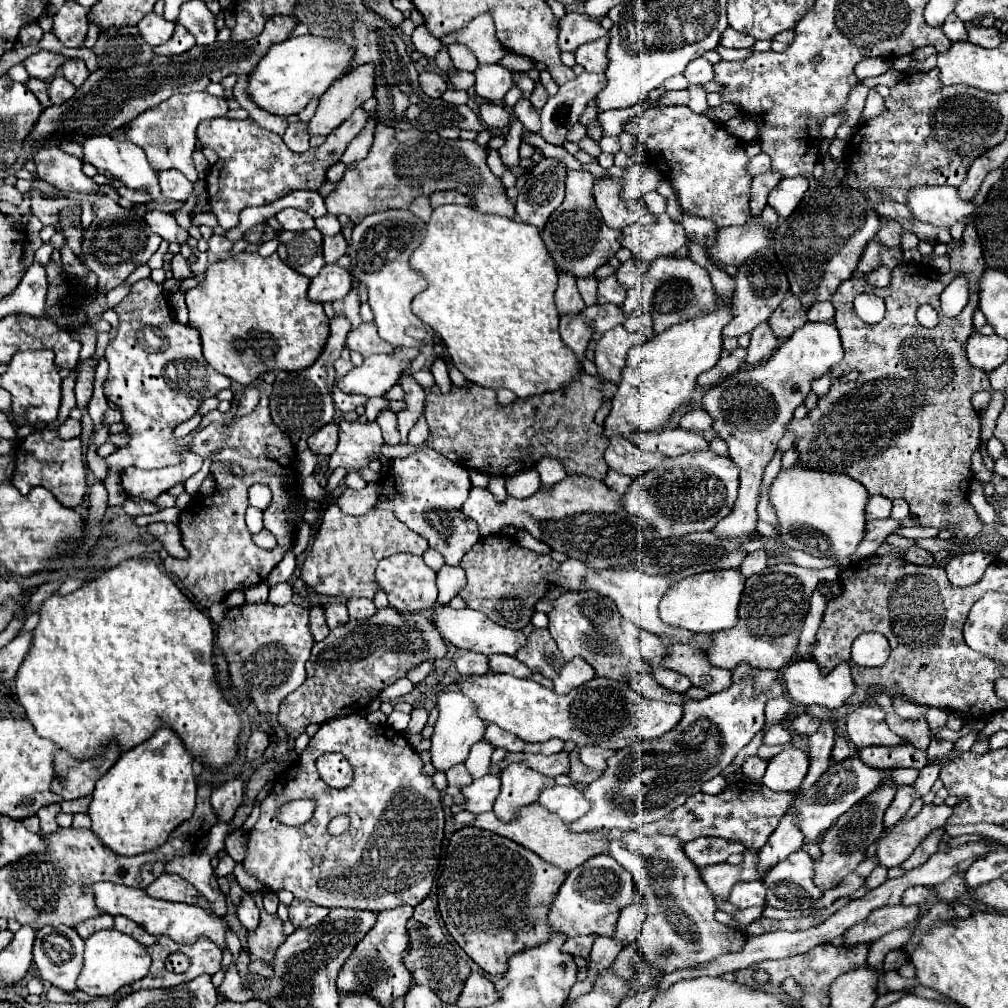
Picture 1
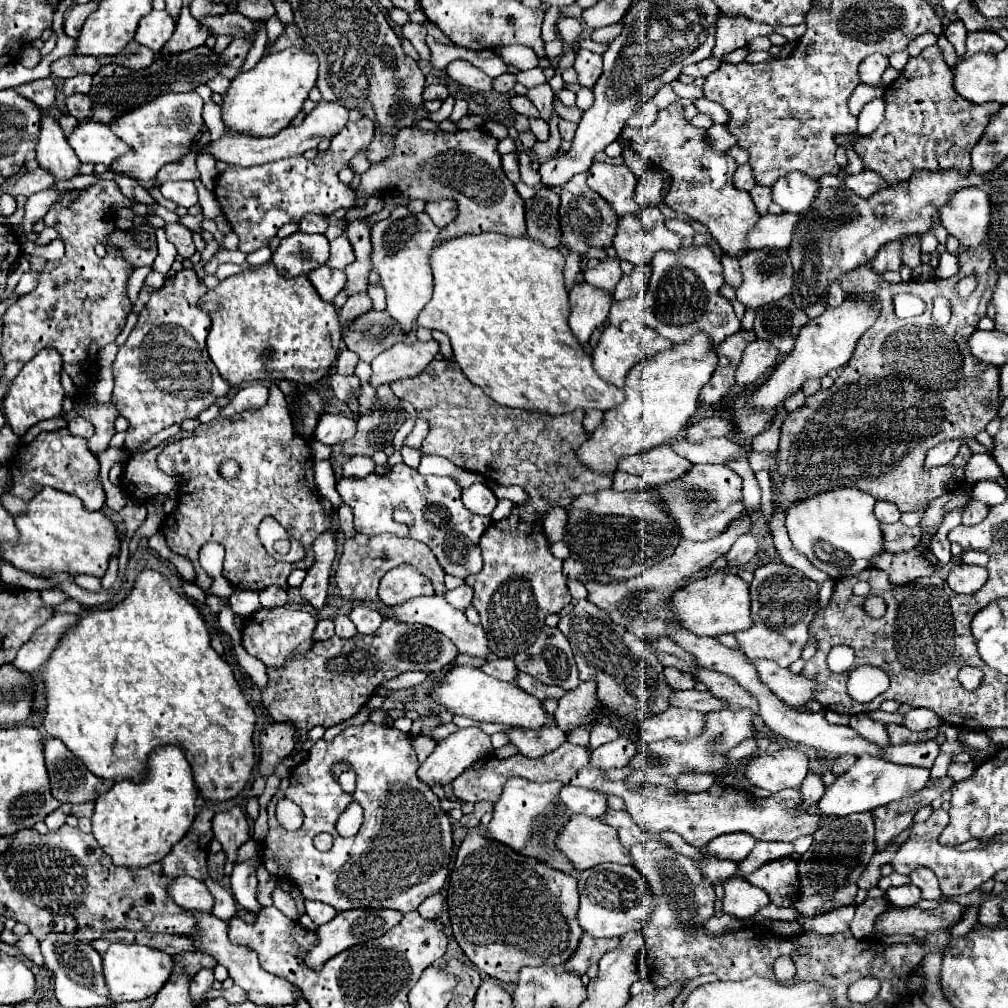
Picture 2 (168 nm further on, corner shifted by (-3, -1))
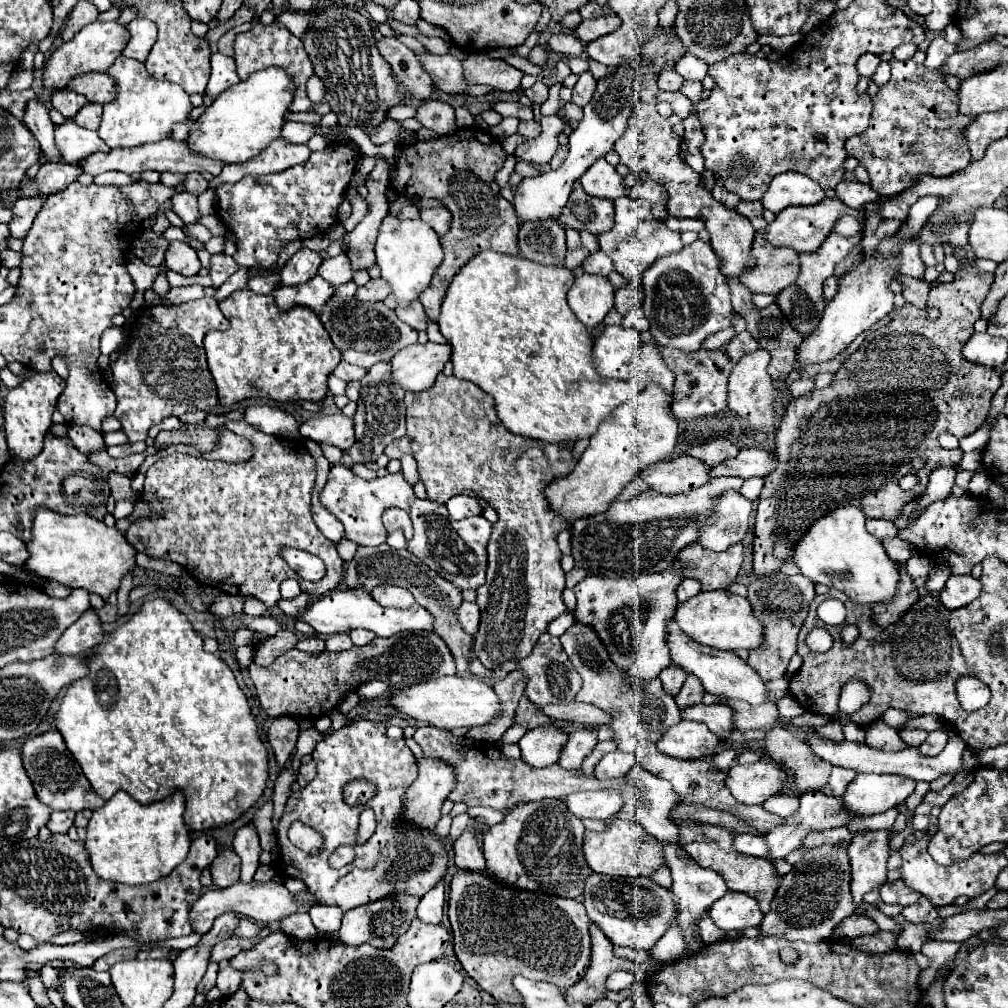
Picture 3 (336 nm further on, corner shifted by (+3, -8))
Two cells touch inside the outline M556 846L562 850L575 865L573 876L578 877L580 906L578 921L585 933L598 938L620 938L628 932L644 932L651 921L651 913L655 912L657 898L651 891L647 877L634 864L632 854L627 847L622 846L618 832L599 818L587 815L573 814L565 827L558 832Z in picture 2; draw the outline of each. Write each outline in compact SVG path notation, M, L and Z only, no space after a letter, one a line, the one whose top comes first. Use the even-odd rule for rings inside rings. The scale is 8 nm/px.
M573 814L565 827L558 832L556 846L562 850L575 865L573 876L578 877L579 872L597 867L602 863L617 863L624 865L634 864L632 854L627 847L622 846L618 832L610 825L602 822L599 818L588 817L587 815Z
M602 863L579 872L578 889L580 892L580 906L578 909L578 921L585 933L598 938L620 938L628 932L644 932L651 921L651 913L655 912L657 898L651 891L647 877L635 864L624 865L617 863Z

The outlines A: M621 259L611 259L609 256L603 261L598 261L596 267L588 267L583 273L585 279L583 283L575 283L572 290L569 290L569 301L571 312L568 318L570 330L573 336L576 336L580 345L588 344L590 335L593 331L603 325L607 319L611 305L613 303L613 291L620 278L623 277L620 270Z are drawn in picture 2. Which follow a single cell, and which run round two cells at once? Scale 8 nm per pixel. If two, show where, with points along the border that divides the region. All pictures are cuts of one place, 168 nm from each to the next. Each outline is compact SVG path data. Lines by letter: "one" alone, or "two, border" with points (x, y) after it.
A: two, border (584, 280), (598, 287), (612, 294)

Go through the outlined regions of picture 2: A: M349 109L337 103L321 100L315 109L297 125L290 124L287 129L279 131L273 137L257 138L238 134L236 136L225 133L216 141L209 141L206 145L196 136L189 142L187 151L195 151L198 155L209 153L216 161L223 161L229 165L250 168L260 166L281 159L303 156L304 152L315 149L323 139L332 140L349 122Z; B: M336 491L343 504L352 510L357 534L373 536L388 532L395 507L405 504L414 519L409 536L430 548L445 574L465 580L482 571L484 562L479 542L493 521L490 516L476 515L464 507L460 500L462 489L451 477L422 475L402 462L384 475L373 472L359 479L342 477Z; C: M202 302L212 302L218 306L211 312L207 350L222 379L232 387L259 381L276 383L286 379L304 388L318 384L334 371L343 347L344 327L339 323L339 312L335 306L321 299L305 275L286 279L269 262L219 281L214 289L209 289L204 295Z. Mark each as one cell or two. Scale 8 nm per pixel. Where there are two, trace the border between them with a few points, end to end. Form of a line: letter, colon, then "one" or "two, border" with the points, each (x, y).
A: one
B: one
C: one

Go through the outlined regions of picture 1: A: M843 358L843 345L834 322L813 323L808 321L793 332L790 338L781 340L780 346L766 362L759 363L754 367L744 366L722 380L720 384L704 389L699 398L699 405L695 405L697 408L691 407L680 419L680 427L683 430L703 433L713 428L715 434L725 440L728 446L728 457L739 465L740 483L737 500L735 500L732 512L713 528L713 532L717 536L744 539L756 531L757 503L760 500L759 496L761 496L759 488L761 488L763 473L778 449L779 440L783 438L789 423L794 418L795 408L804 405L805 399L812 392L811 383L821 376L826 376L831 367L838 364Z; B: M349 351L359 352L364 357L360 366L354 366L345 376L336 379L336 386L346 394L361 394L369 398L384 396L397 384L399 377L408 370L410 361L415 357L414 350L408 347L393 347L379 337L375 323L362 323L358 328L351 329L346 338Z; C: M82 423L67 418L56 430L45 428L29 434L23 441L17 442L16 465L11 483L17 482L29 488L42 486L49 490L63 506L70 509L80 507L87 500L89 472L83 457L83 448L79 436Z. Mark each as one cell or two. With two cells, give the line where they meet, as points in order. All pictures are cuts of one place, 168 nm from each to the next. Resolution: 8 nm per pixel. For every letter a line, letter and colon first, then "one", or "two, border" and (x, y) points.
A: two, border (698, 405), (710, 415), (712, 427)
B: two, border (396, 347), (392, 353), (374, 353), (364, 357)
C: two, border (56, 430), (57, 434), (63, 439), (74, 436), (78, 437)

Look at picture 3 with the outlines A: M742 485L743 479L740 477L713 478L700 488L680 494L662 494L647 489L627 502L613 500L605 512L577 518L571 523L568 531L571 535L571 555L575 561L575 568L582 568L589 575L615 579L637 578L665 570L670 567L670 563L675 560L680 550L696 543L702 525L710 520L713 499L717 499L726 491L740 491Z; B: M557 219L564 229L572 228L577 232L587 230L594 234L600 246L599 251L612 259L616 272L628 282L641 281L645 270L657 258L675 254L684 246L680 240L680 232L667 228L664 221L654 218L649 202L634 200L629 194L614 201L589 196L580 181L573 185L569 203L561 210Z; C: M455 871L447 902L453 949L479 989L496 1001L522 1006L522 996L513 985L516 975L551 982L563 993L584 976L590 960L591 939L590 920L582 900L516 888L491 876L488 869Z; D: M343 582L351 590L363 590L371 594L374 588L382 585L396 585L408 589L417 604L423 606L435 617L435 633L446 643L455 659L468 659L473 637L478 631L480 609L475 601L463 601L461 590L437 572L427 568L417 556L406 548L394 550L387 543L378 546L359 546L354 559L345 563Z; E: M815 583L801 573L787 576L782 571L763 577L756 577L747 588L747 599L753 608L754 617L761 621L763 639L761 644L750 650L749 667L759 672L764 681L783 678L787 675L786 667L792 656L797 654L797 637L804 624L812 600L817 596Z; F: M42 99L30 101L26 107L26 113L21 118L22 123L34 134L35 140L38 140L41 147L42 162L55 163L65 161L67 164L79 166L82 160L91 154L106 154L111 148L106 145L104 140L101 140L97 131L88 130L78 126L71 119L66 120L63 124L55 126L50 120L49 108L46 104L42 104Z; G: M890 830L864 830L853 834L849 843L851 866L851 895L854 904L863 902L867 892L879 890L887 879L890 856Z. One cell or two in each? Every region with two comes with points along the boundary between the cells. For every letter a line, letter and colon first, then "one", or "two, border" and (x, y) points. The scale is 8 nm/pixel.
A: one
B: two, border (613, 201), (614, 215), (611, 228), (596, 236)
C: one
D: two, border (463, 601), (458, 606), (455, 616), (459, 625), (472, 637)
E: one
F: two, border (55, 126), (53, 129), (54, 141), (63, 160)
G: one

